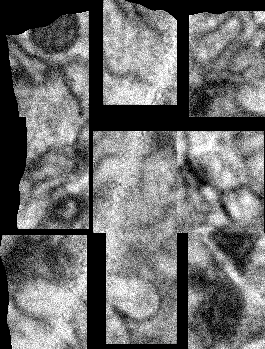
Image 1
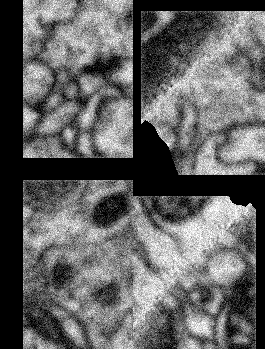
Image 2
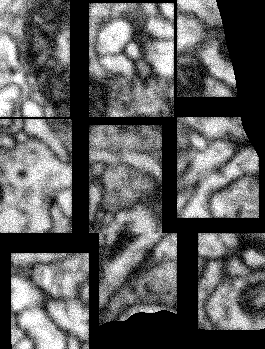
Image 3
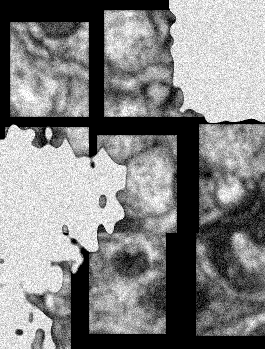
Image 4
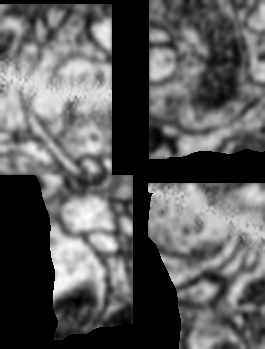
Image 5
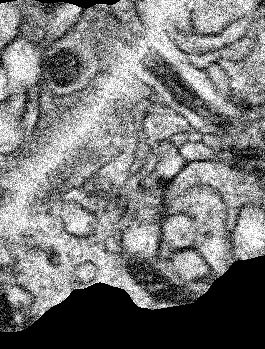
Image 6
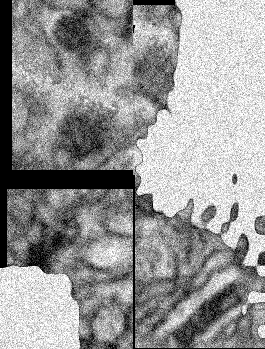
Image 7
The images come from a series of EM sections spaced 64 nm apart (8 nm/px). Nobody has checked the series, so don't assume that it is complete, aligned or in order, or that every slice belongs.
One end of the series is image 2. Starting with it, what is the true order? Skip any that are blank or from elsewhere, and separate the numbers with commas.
2, 4, 1, 7, 6, 5, 3

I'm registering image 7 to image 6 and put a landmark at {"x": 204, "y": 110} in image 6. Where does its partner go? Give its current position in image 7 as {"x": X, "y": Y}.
{"x": 249, "y": 277}

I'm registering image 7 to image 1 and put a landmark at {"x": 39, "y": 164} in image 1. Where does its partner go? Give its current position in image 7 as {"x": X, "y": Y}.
{"x": 141, "y": 300}

